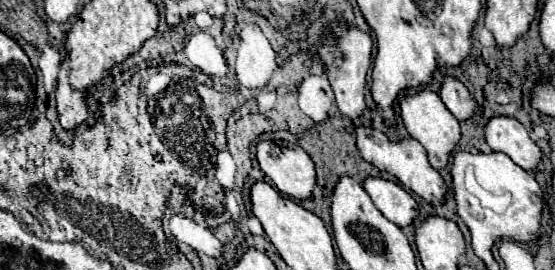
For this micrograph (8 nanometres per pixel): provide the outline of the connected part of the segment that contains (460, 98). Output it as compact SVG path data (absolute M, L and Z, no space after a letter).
M444 75L444 79L442 79L440 99L444 101L444 105L450 109L450 113L458 121L468 119L474 113L474 107L476 107L476 101L472 99L466 85L460 79L450 77L450 75Z

